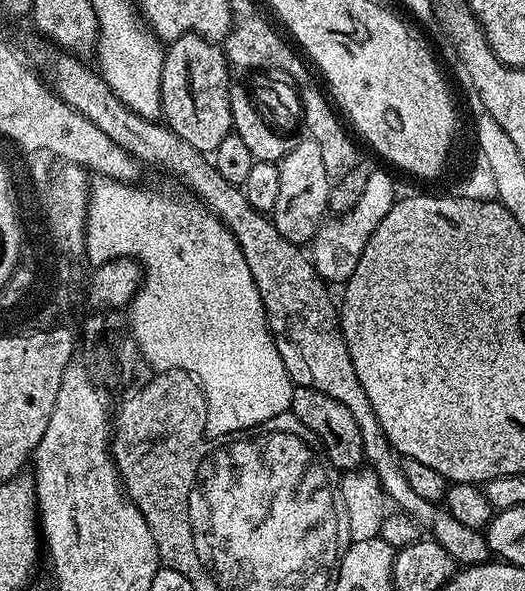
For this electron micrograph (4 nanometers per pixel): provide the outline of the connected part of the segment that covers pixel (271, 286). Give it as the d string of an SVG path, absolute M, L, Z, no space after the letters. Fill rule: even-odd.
M69 53L54 54L58 55L47 57L46 75L44 71L45 82L53 94L60 96L66 104L79 111L84 117L88 117L88 121L92 121L92 125L96 125L102 132L108 133L108 137L112 137L112 141L116 141L116 145L120 145L120 149L128 152L135 161L141 161L143 164L145 164L144 162L151 163L152 166L159 167L160 170L167 171L170 175L175 175L184 186L195 191L199 195L195 196L207 208L210 208L213 214L217 215L225 223L226 228L234 234L240 245L240 253L244 253L244 261L248 261L252 281L256 281L256 289L260 293L266 310L266 320L270 326L276 349L280 353L280 361L284 361L284 369L288 369L288 377L294 382L295 387L320 389L320 393L328 393L332 397L336 397L336 401L340 401L340 405L345 405L348 413L352 413L352 417L356 417L356 425L360 425L360 433L364 437L365 462L368 464L369 470L374 471L379 479L385 498L391 504L394 502L393 506L404 512L429 538L444 545L444 550L454 559L455 564L467 567L489 562L492 552L482 531L469 529L468 525L456 521L456 517L452 517L452 513L447 511L445 506L432 501L424 501L424 497L419 497L413 491L412 485L408 485L402 472L400 456L388 441L388 433L384 433L380 421L376 421L376 413L372 410L371 403L368 402L368 393L364 393L364 385L360 385L360 377L356 377L356 365L352 365L348 345L342 336L339 304L336 302L335 296L334 299L330 296L331 288L326 280L318 276L313 258L307 252L305 255L302 252L305 250L299 244L288 241L288 237L284 237L284 233L280 233L280 229L276 229L274 220L269 214L252 209L252 205L248 205L248 197L244 197L242 188L224 181L224 177L220 177L220 173L216 173L207 152L197 151L195 147L188 145L188 141L184 141L184 137L180 137L172 128L167 127L165 122L145 119L140 117L140 113L132 113L132 109L128 109L128 105L124 105L124 101L120 101L116 97L116 93L112 93L112 89L103 81L101 74L93 66L90 68L84 64L86 62L79 56Z

